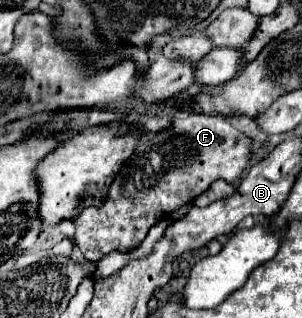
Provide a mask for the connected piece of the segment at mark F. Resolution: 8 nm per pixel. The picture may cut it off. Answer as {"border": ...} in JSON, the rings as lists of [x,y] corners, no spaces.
{"border":[[[185,115],[173,119],[173,127],[153,133],[149,135],[149,139],[141,139],[133,157],[121,167],[117,179],[113,181],[105,203],[101,207],[85,209],[77,219],[73,219],[75,245],[89,261],[99,261],[109,251],[129,251],[137,247],[157,221],[165,219],[169,211],[189,205],[197,195],[207,191],[213,181],[217,179],[225,179],[229,183],[237,181],[251,159],[251,145],[253,141],[245,133],[235,129],[227,117]]]}

